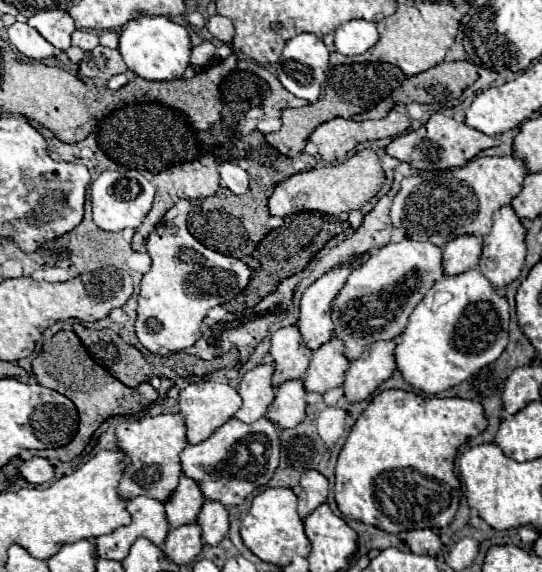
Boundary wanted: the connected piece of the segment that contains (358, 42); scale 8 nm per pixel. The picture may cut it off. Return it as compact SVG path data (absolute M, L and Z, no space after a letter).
M351 20L335 30L335 50L345 56L363 54L373 48L379 40L379 32L375 22L367 20Z

